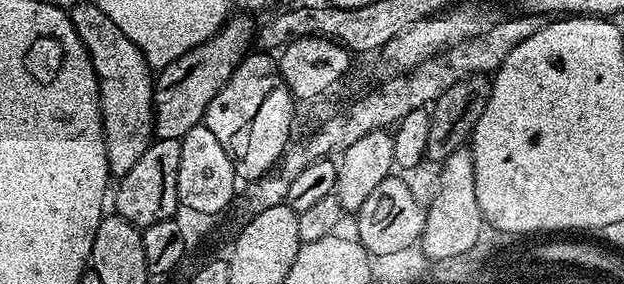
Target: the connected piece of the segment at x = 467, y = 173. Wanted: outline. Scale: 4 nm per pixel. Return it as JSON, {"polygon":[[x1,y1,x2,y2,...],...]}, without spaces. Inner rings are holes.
{"polygon":[[464,148,453,152,438,167,439,183,435,186,435,195,431,198,431,206,426,207,427,219,421,239,422,253,433,259,461,256,461,252,469,252,477,241,483,226,483,213,477,204,475,188,475,169,470,149]]}

